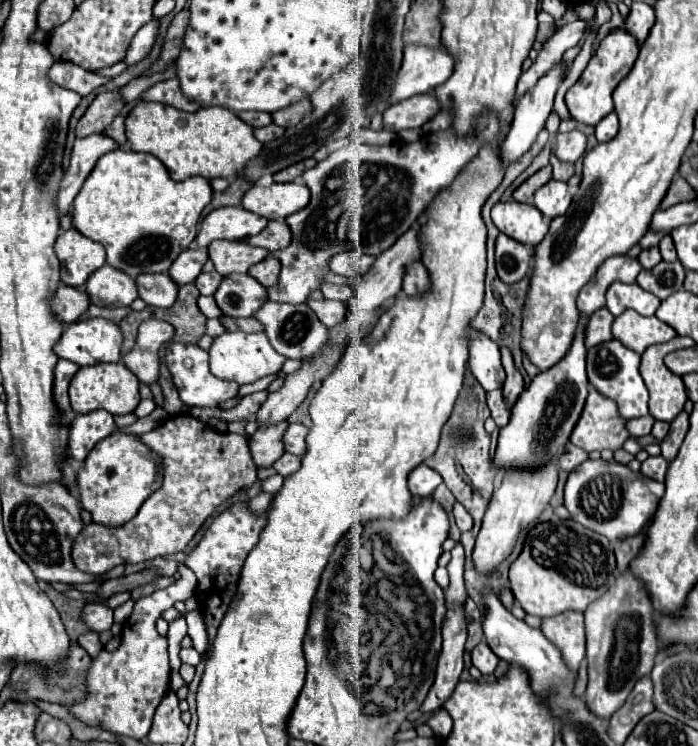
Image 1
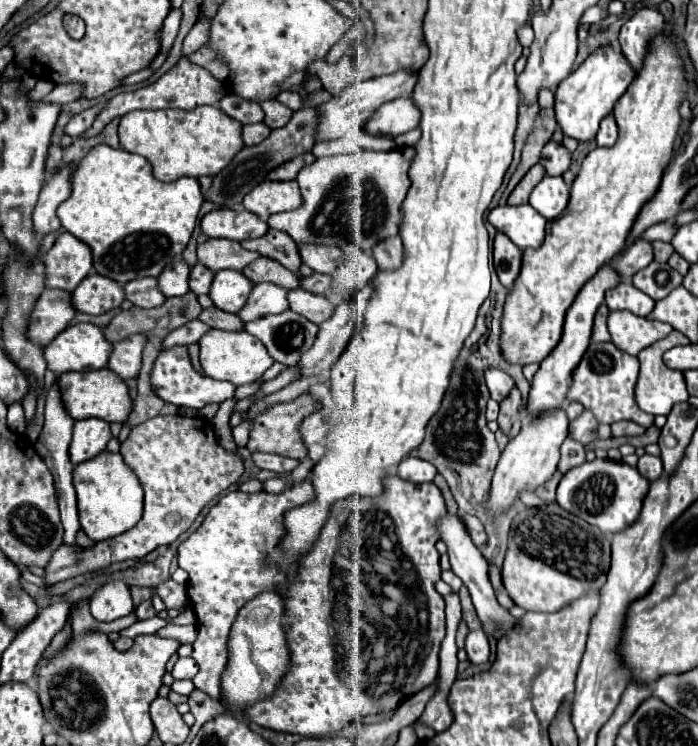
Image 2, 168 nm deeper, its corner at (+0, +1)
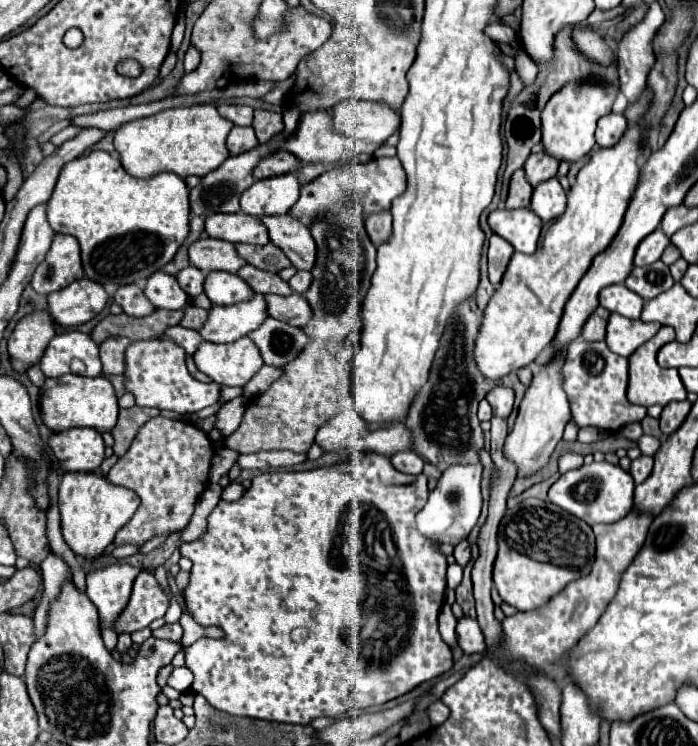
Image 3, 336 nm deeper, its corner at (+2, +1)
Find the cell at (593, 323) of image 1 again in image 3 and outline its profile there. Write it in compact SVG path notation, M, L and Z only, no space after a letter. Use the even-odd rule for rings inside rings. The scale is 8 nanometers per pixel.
M596 308L594 312L592 312L592 316L588 316L588 320L584 322L584 328L582 328L582 338L584 340L590 340L590 342L594 342L594 340L604 340L604 336L606 336L606 320L608 320L608 316L610 316L610 312L606 310L606 308Z

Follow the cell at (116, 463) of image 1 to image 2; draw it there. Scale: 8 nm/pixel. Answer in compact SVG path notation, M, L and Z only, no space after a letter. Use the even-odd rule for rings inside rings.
M100 452L88 462L82 462L74 468L74 488L78 498L78 514L80 526L90 536L90 540L106 540L114 538L126 530L130 530L142 518L142 498L144 490L134 476L134 470L124 462L122 454Z

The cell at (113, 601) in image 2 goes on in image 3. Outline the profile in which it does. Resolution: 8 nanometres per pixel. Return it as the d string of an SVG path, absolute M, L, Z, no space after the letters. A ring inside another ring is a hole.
M110 564L86 574L86 594L102 618L102 638L108 652L116 648L118 636L112 632L112 624L116 616L120 616L124 604L128 604L128 596L138 572L140 568L130 564Z

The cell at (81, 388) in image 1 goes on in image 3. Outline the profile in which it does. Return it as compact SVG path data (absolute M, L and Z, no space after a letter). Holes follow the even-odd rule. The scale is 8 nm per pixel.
M64 374L44 382L40 390L40 416L52 432L64 432L70 428L94 428L98 432L110 432L118 422L118 398L112 384L104 376L86 378Z

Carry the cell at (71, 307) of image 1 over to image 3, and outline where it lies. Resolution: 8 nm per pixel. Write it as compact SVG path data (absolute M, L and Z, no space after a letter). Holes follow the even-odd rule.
M34 312L24 316L8 338L8 354L12 368L22 374L30 366L38 364L52 336L54 324L48 312Z

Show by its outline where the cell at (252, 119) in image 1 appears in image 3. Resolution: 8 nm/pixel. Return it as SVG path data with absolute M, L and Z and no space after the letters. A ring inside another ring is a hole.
M222 104L218 106L220 116L226 120L234 122L236 126L250 126L252 124L252 114L254 110L250 106L238 106L238 104Z

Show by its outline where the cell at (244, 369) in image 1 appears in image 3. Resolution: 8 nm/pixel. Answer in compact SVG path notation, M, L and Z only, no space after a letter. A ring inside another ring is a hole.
M246 336L232 344L202 342L194 362L200 372L224 386L244 386L264 364L258 348Z

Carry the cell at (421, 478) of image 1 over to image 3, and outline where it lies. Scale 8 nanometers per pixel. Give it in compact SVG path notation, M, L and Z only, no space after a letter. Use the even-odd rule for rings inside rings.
M412 450L390 456L390 462L392 462L392 466L396 466L396 470L400 470L404 474L420 474L422 466L424 466L424 460Z

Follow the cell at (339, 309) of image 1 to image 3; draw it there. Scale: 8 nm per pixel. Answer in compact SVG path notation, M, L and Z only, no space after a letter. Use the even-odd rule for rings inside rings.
M266 294L264 300L266 300L266 312L274 320L288 322L290 326L296 328L302 328L310 320L308 302L300 294L292 294L288 298Z

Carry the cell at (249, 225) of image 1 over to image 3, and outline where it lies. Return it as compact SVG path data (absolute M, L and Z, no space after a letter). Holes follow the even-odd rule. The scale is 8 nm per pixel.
M236 212L236 214L212 214L206 220L206 232L212 238L218 240L226 240L232 244L268 244L268 230L264 228L264 224L254 218L248 216L244 212Z

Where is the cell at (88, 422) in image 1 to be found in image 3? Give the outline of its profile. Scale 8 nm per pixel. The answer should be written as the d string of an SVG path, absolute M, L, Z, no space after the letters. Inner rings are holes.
M74 428L66 432L52 434L48 438L48 446L58 458L58 466L62 472L96 472L104 460L104 440L102 434L92 428Z

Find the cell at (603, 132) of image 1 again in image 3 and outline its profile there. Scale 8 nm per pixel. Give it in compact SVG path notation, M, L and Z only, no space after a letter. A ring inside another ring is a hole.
M606 114L598 120L598 128L596 128L596 142L602 148L612 148L618 144L618 140L624 136L628 128L628 120L624 118L624 114Z

